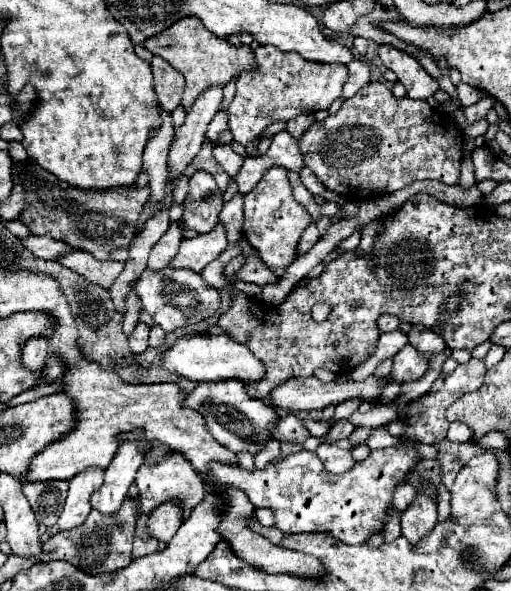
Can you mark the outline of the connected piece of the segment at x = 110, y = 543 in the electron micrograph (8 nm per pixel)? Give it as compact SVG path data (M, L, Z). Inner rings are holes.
M131 498L125 500L117 516L101 516L101 512L91 512L85 524L81 524L81 528L59 532L53 538L49 538L45 542L45 556L41 562L45 564L49 560L65 560L85 574L105 574L115 572L117 568L125 568L131 562L135 522L135 504Z

